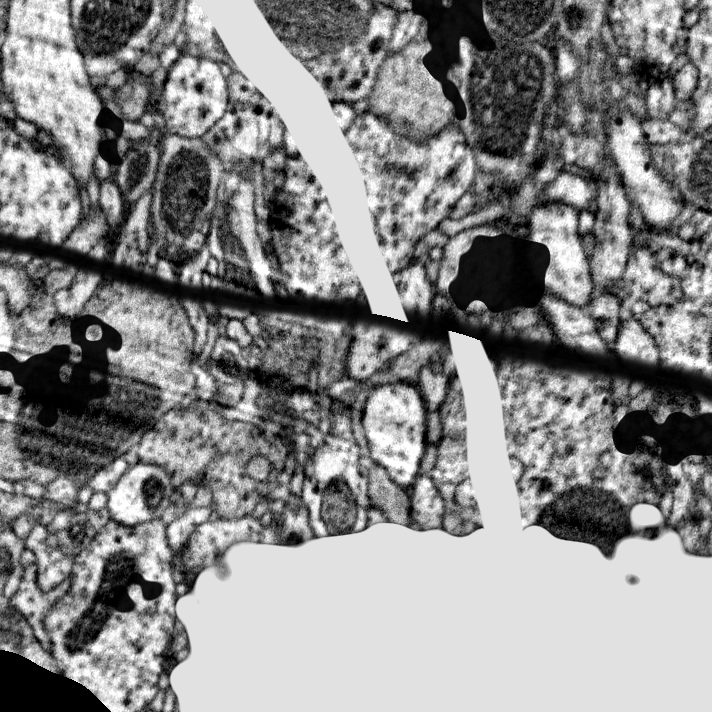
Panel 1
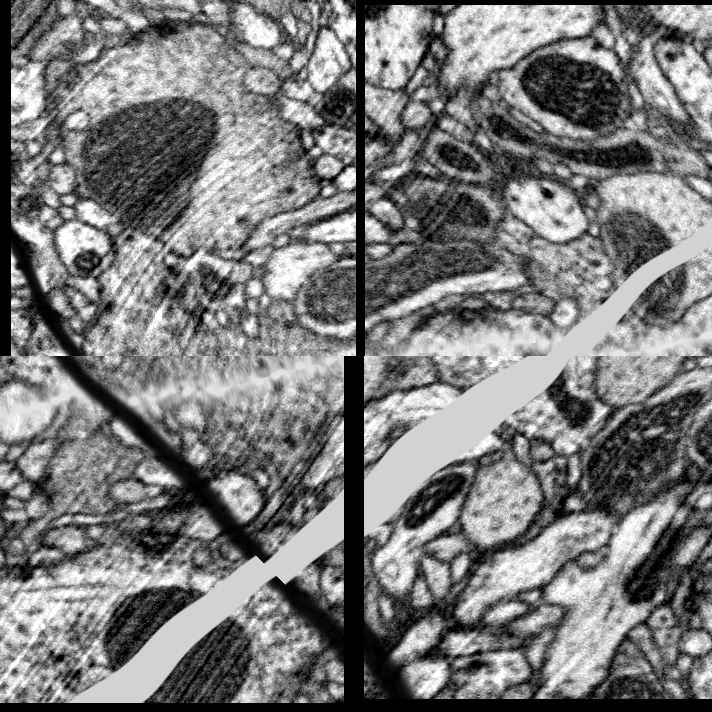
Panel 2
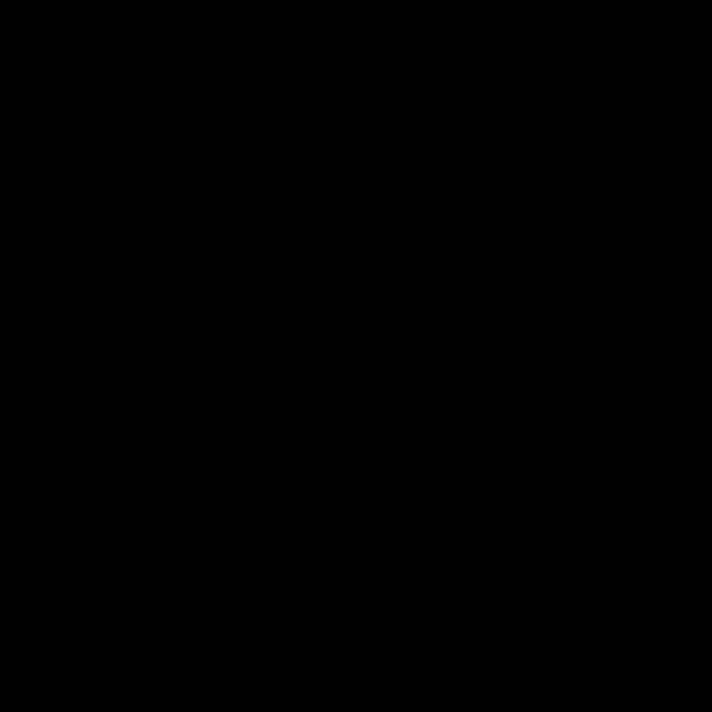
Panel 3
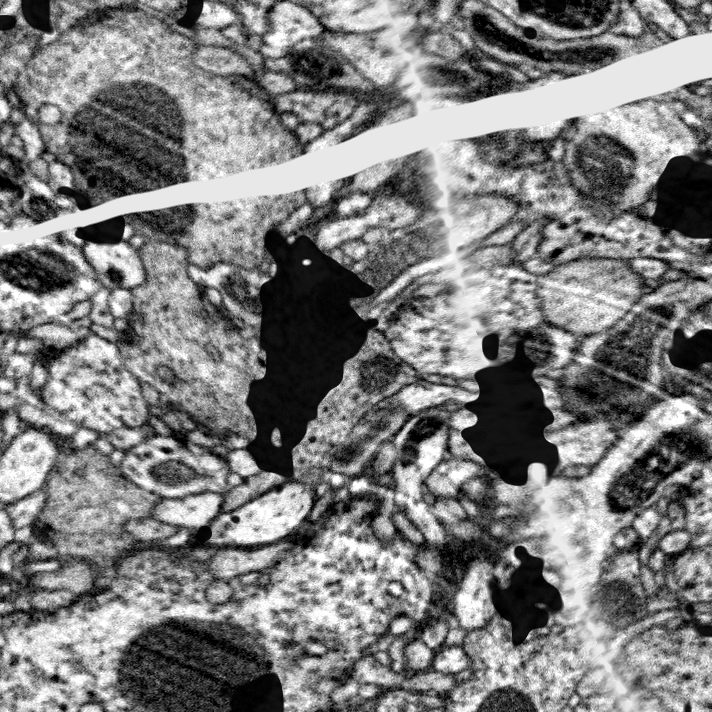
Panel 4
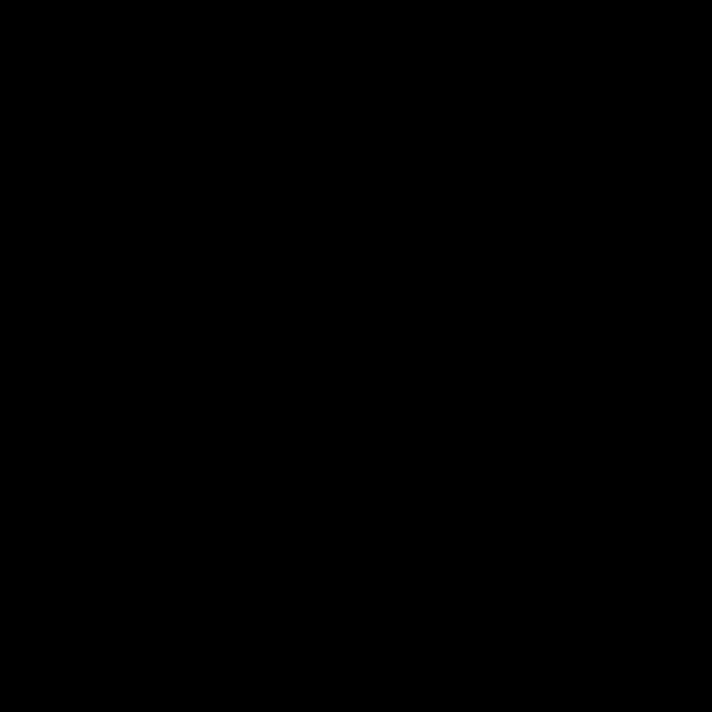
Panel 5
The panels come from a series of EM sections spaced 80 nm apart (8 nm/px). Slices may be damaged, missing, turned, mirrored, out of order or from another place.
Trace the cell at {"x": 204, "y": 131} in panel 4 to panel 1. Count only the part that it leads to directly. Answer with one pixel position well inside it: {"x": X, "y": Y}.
{"x": 126, "y": 356}

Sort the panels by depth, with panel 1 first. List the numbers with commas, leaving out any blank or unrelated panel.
1, 2, 4

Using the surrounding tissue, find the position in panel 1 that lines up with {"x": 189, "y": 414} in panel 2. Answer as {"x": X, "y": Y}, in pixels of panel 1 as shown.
{"x": 316, "y": 430}

